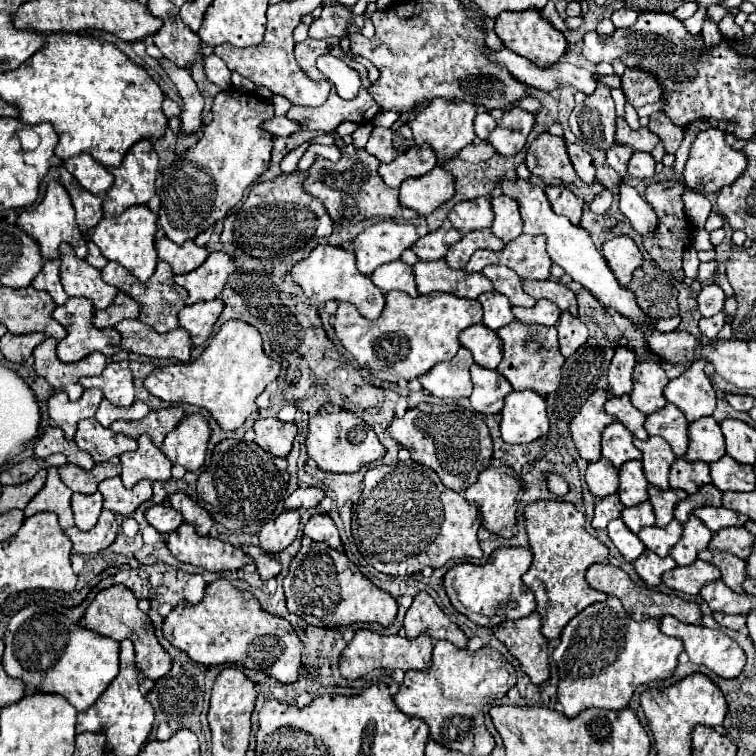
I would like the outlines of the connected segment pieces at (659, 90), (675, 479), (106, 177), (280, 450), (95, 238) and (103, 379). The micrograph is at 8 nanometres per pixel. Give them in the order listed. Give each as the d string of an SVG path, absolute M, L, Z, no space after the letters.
M626 68L622 76L622 88L634 108L656 102L664 94L664 86L660 84L660 80L652 72L640 68Z
M678 458L672 466L670 474L670 486L686 490L688 494L698 492L702 486L712 484L710 478L710 466L704 462L686 462L684 458Z
M80 154L76 158L70 158L68 162L64 162L64 166L80 182L80 186L92 194L106 194L114 182L108 168L96 162L90 154Z
M258 418L254 422L256 444L274 456L288 456L296 436L294 422L280 422L278 418Z
M134 206L132 210L126 210L120 218L102 218L90 230L90 240L102 250L108 260L122 264L140 282L146 282L154 274L154 268L158 264L158 254L154 246L156 230L156 214L148 206Z
M110 362L100 376L80 378L84 388L98 388L104 392L106 400L112 400L114 406L132 406L136 400L134 376L130 368L120 368L118 362Z

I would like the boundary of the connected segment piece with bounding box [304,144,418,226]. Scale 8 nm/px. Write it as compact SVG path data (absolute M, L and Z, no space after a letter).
M348 144L342 148L342 158L338 162L330 162L322 156L316 156L316 162L308 170L308 176L304 180L304 190L320 198L328 216L334 220L336 226L354 226L362 220L370 218L392 218L398 220L404 216L404 220L416 218L418 214L408 208L398 206L398 190L388 188L380 174L378 174L380 160L372 154L368 154L364 148L358 148L354 144Z

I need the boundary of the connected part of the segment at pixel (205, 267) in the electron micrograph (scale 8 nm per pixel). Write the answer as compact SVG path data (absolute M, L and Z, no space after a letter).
M210 252L204 264L200 264L196 270L188 274L174 276L174 282L188 290L186 304L194 304L202 300L216 300L234 272L236 272L236 262L230 254Z

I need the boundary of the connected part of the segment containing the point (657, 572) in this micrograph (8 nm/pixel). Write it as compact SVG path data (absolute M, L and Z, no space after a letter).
M644 550L642 556L638 560L634 560L634 568L638 572L638 576L648 584L648 586L658 586L662 582L662 574L666 570L676 568L676 562L666 556L660 558L658 554L654 554L652 550Z

